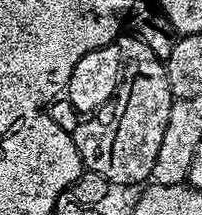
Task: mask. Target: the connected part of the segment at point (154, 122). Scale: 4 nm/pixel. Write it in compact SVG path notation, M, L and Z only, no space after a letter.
M118 36L113 42L118 46L118 70L116 70L116 82L126 82L122 88L122 94L114 104L106 108L98 116L98 120L90 123L90 130L100 134L100 139L92 138L87 142L82 136L76 138L76 147L80 153L80 161L87 169L98 172L98 176L106 176L110 184L130 184L140 186L147 183L152 176L154 160L158 160L158 147L162 144L162 136L166 136L166 124L170 120L170 108L173 104L168 73L164 70L164 62L142 40L131 36Z

